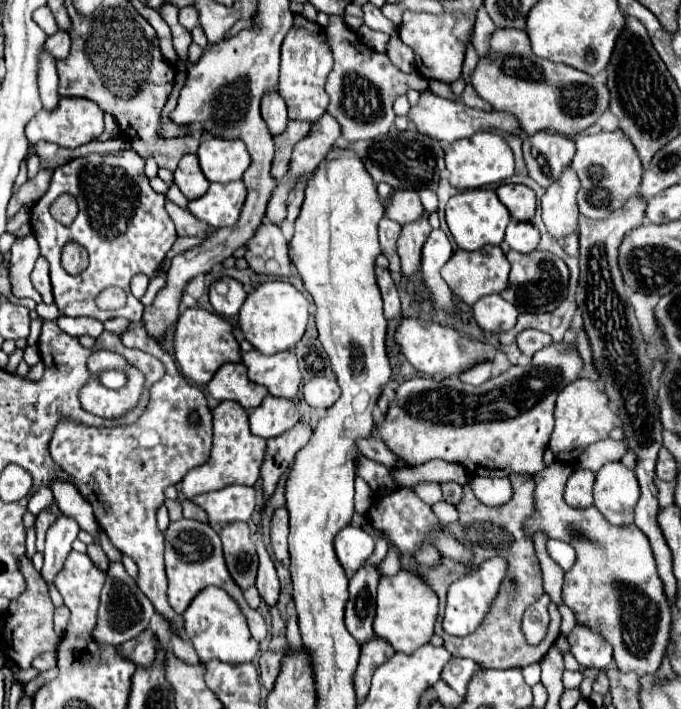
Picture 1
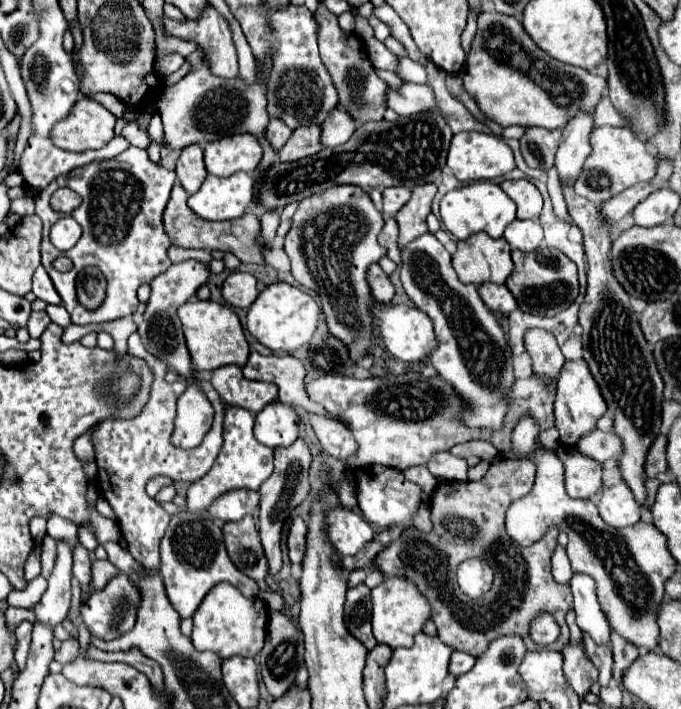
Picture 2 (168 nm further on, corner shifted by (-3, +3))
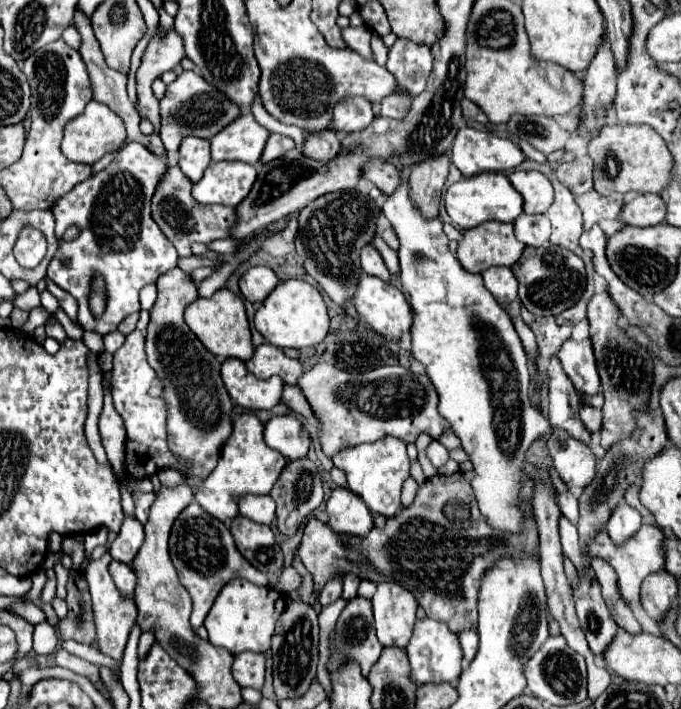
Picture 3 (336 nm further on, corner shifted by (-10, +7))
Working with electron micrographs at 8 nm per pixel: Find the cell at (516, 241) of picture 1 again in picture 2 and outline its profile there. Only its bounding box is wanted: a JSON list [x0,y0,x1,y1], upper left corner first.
[505,219,543,251]

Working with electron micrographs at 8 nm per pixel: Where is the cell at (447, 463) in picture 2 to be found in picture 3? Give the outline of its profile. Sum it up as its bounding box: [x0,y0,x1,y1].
[426,441,450,467]

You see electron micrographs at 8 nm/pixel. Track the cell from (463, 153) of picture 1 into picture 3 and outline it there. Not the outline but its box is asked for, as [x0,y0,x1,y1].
[452,127,524,175]

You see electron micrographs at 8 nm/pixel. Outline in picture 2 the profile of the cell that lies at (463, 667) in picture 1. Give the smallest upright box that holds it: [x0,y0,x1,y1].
[449,651,475,677]

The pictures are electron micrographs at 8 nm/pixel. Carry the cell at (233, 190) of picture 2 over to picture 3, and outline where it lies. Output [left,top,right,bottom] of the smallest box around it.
[192,163,256,207]

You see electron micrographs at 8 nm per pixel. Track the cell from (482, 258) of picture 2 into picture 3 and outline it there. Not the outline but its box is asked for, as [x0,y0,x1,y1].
[458,221,524,273]

